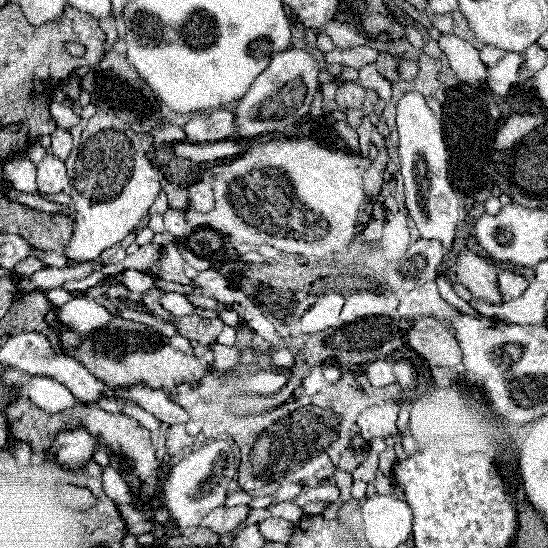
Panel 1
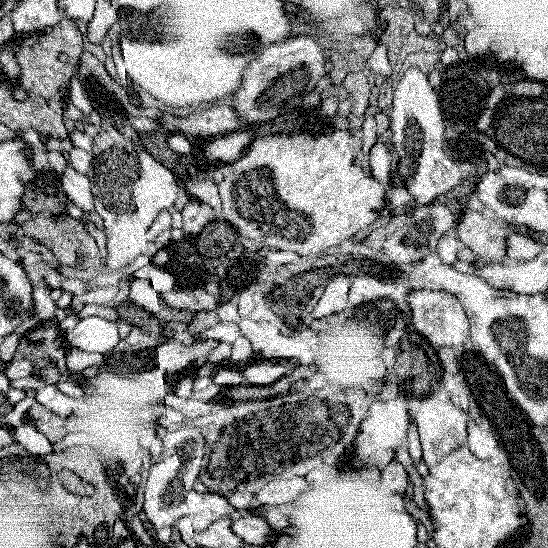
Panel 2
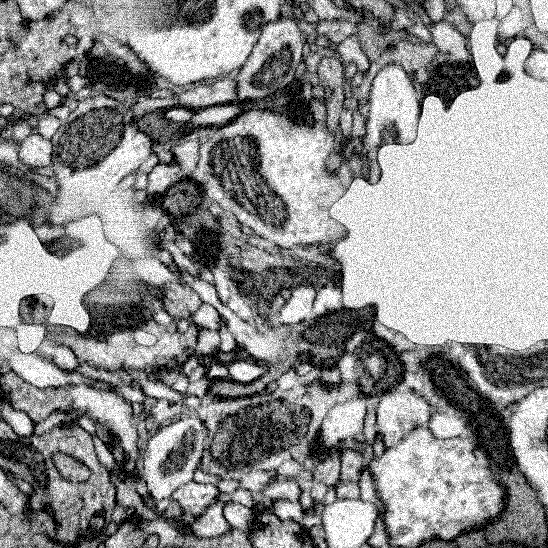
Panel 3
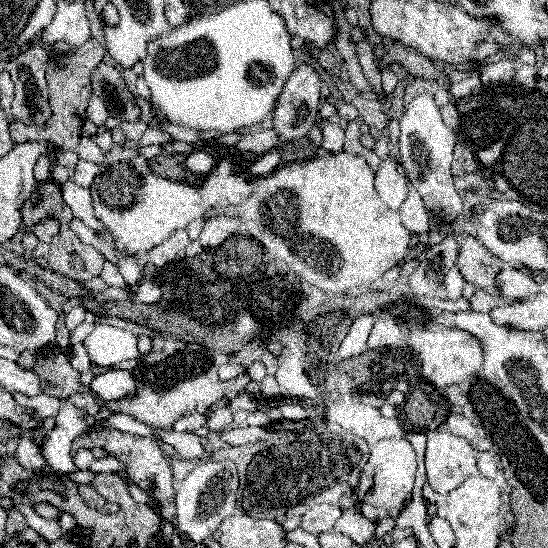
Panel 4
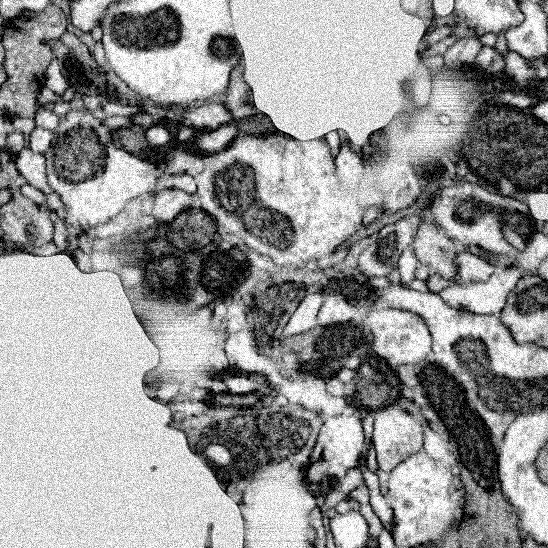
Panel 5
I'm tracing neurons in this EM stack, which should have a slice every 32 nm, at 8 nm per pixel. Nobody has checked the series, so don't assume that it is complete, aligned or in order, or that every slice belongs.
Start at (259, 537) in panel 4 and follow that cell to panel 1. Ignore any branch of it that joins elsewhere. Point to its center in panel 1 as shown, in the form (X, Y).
(225, 521)

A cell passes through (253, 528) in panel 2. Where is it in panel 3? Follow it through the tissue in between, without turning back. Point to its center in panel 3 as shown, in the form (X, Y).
(237, 516)

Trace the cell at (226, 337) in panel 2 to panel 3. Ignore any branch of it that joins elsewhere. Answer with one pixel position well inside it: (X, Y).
(209, 318)

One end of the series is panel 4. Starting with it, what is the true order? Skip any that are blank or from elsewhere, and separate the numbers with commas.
4, 5, 2, 3, 1

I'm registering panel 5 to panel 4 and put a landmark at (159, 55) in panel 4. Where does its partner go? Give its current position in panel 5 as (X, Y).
(120, 25)

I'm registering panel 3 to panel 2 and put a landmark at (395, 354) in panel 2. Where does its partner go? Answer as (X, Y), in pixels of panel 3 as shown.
(351, 360)

